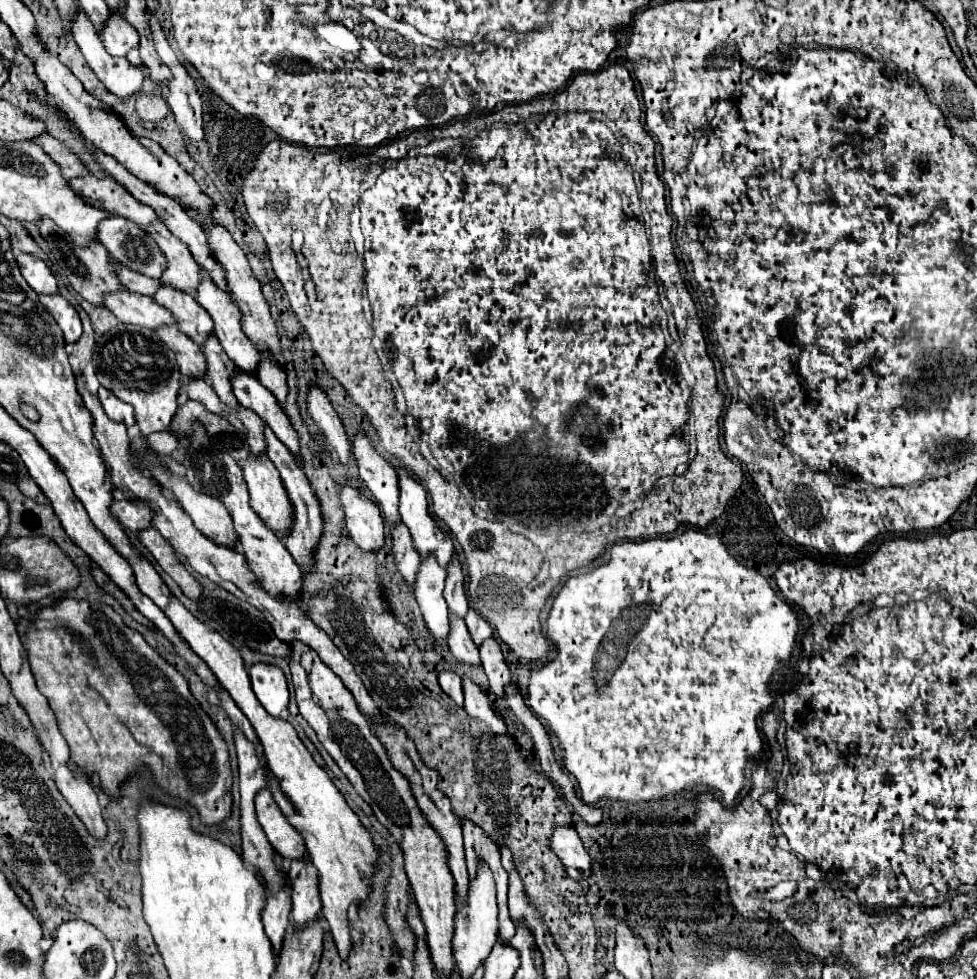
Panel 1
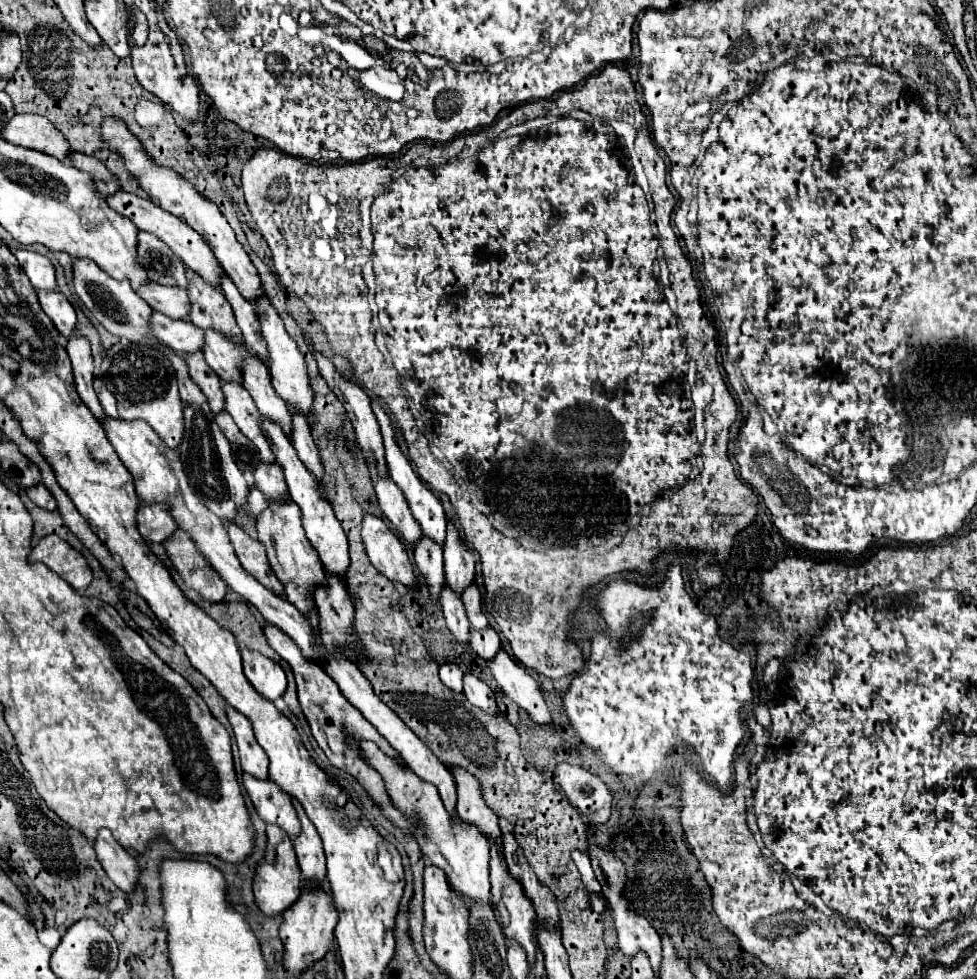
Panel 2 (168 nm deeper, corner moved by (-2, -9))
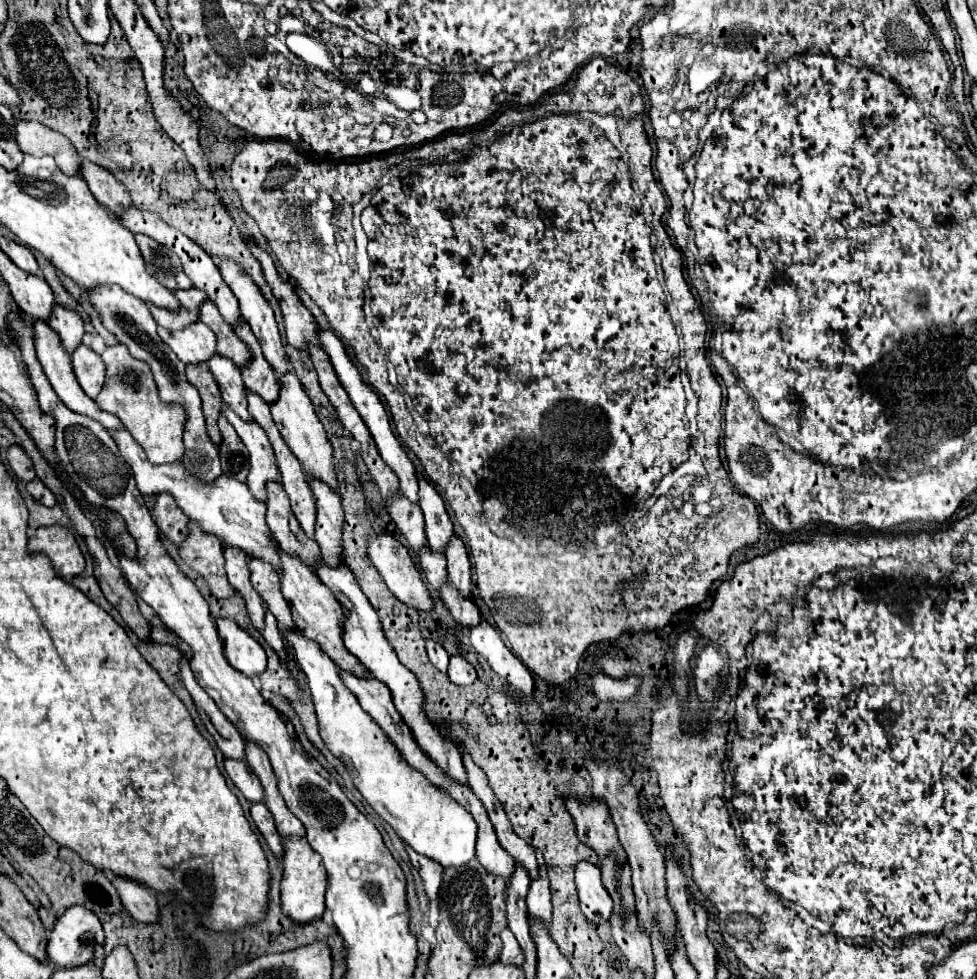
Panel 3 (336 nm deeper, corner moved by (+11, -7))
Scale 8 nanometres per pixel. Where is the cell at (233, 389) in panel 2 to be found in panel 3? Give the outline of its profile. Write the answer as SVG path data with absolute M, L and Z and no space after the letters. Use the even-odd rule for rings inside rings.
M223 408L223 416L231 422L243 444L247 446L251 454L251 472L247 476L249 492L253 492L255 500L267 502L265 486L267 482L281 482L281 474L273 456L273 448L269 444L269 438L265 432L261 432L261 426L257 422L243 422L233 410Z

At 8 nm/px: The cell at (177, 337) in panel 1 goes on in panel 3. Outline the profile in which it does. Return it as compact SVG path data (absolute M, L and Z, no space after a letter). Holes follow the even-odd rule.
M189 364L187 366L187 380L199 390L203 400L203 412L207 420L207 432L213 444L221 444L221 432L217 428L217 418L221 416L221 392L217 388L217 382L213 380L213 374L209 372L207 364Z

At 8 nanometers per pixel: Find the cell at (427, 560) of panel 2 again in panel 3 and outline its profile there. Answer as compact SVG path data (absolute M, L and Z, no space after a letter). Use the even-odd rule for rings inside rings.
M399 490L397 500L393 500L393 504L389 504L387 510L389 510L391 518L395 520L397 528L401 530L401 534L411 544L411 548L415 552L419 552L427 544L421 508L417 504L409 504L409 500L405 500L405 496L401 496L401 490Z

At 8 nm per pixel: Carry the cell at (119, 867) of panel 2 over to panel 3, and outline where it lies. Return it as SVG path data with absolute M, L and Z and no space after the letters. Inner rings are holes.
M113 876L111 884L117 888L123 906L127 908L127 912L143 922L143 924L155 924L159 920L159 906L157 906L157 894L141 884L133 884L131 880L123 880Z

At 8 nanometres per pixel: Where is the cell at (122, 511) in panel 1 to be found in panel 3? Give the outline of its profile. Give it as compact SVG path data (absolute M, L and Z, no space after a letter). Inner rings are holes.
M159 494L151 514L153 514L155 524L167 534L167 538L171 542L181 544L181 540L185 540L185 536L189 534L189 528L187 528L189 516L185 516L185 512L181 512L181 508L173 500L173 496Z

